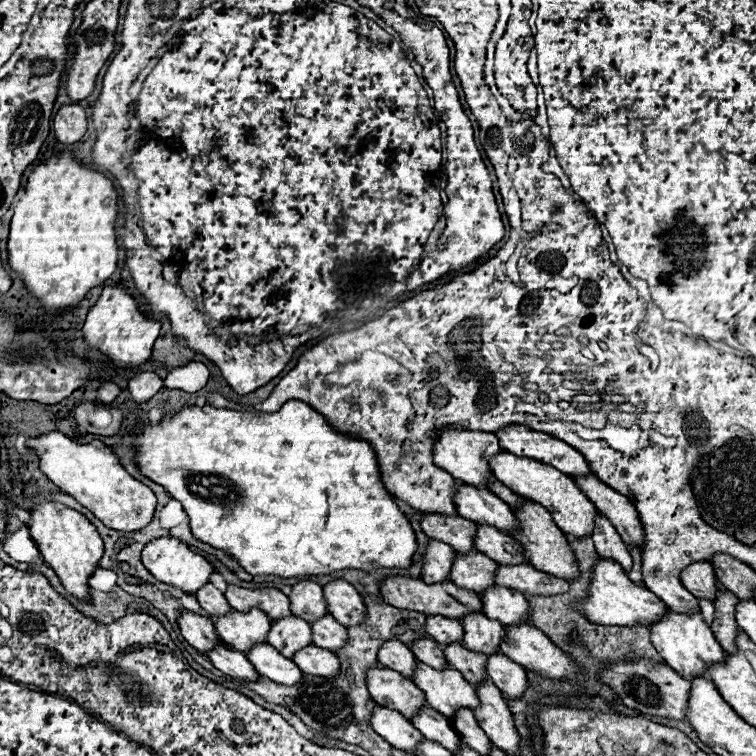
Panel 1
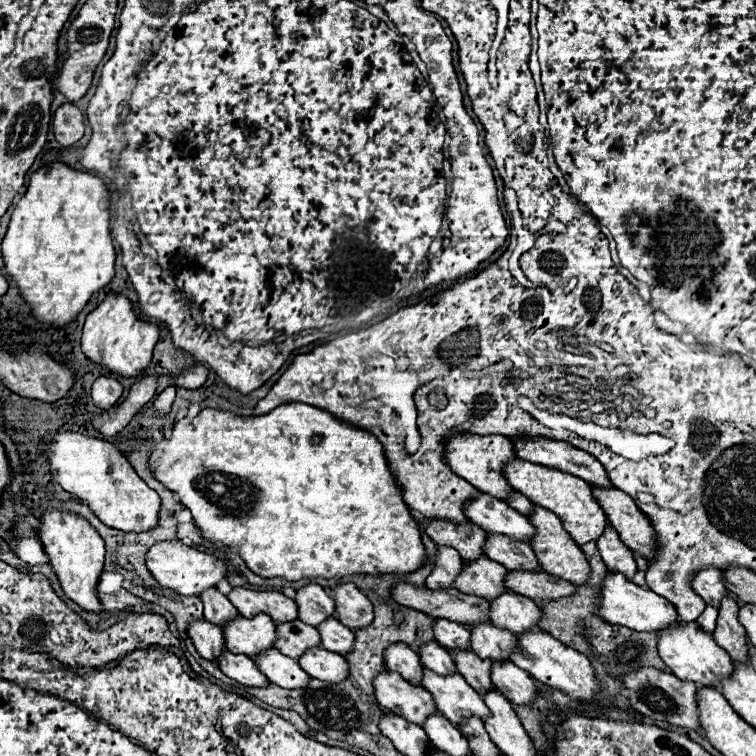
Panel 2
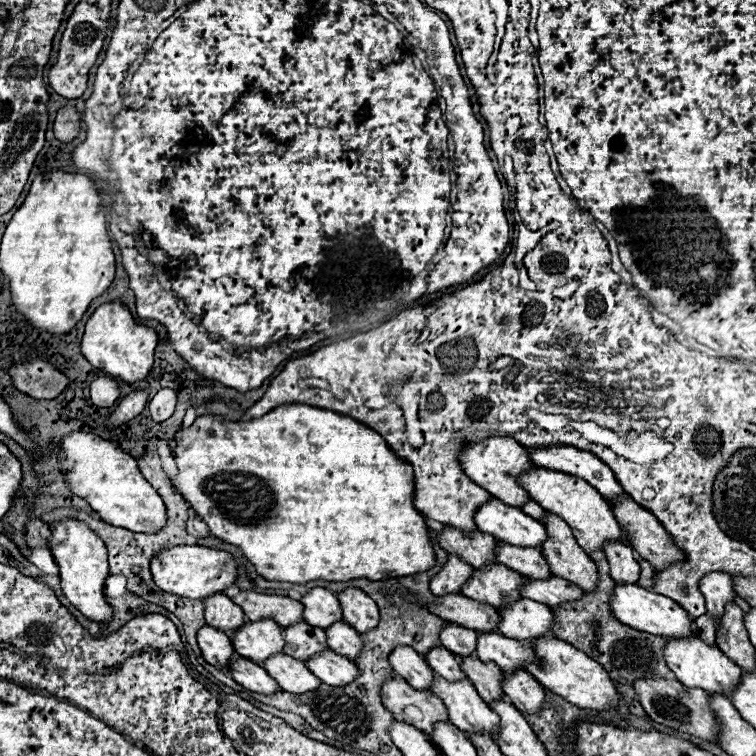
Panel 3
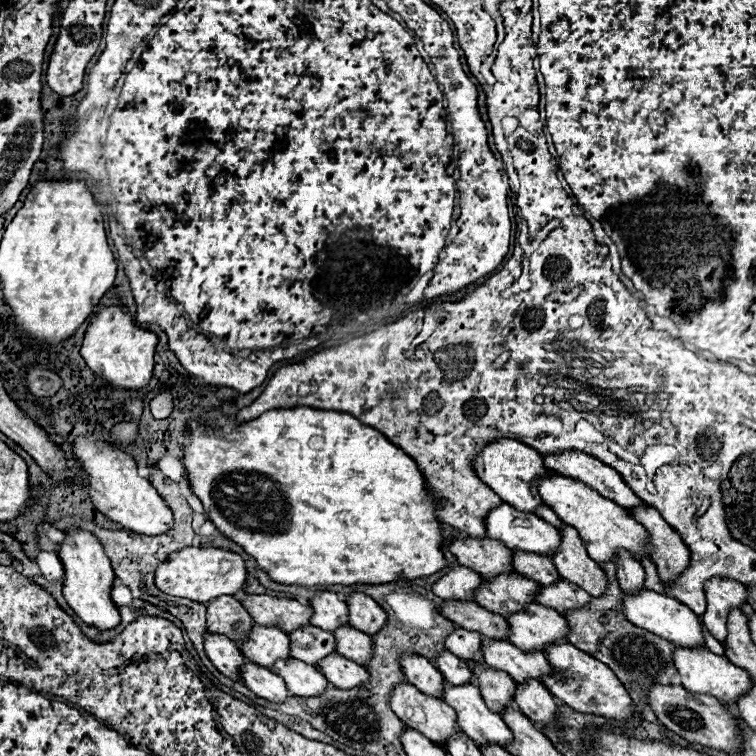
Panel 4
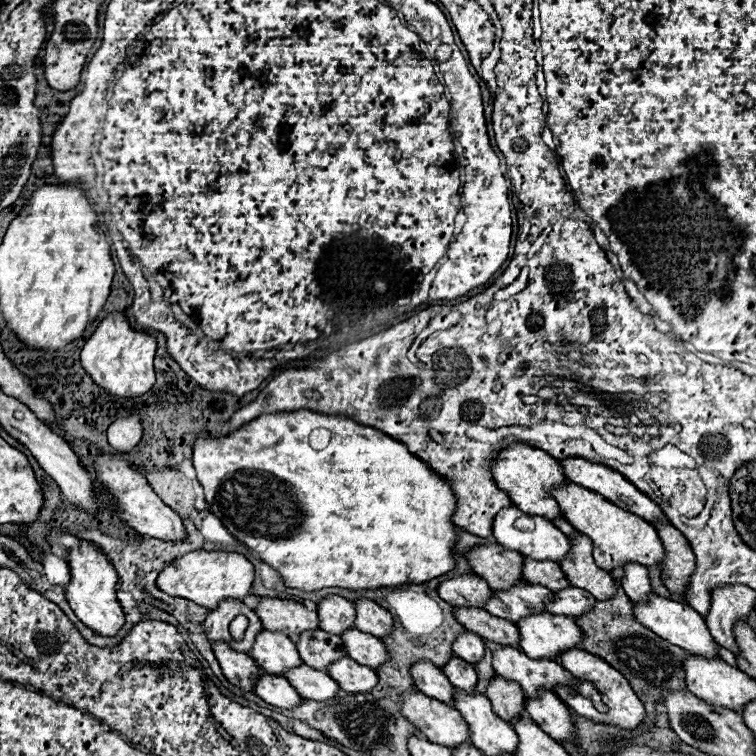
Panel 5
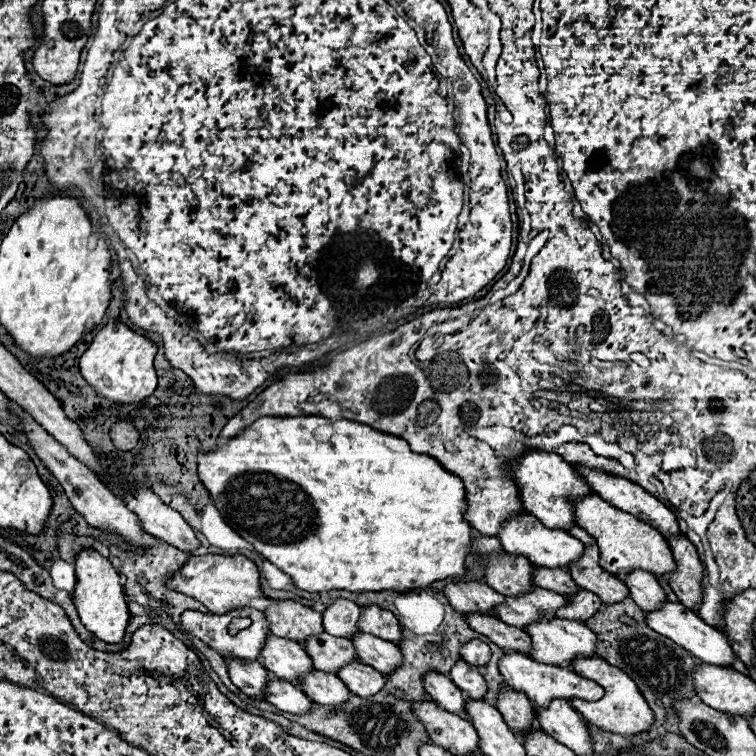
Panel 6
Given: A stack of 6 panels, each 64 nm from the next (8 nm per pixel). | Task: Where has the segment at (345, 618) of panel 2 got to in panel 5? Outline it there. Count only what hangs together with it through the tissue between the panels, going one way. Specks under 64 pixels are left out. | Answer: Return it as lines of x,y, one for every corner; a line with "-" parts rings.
368,598
354,600
354,608
356,608
356,620
354,620
356,630
374,634
378,638
390,634
392,614
388,610
380,608
374,600
368,600

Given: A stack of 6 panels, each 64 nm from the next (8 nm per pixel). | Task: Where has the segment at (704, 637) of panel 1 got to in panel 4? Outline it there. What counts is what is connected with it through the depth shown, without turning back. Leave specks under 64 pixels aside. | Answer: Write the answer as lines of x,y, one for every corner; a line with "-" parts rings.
676,646
674,648
674,666
682,678
682,686
690,692
702,692
702,694
710,694
714,698
718,698
720,702
730,702
734,704
742,694
746,694
746,690
752,686
750,676
746,670
734,666
728,658
718,656
714,652
710,652
708,648
682,648

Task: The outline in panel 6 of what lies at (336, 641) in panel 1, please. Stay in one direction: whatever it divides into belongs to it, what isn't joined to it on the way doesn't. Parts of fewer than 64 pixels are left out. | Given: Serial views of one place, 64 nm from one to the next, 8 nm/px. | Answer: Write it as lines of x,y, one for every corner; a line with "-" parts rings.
358,632
358,636
356,634
350,636
350,640
356,648
358,660
362,664
376,668
382,674
388,674
402,664
400,650
392,642
386,642
382,638
376,638
372,634
362,634
362,632

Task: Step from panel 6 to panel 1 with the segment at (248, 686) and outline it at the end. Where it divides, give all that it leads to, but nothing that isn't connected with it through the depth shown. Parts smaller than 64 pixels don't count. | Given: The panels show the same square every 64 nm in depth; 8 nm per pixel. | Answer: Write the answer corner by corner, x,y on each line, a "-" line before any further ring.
182,610
176,618
176,624
178,624
182,636
186,638
186,642
202,654
208,652
216,642
220,642
216,632
214,632
214,626
212,626
210,618
204,618
200,614

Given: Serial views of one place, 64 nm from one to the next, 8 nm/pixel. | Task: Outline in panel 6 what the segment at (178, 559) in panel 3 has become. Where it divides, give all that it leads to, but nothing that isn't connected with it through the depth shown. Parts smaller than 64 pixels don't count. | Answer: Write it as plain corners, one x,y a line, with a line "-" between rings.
196,554
190,556
178,572
170,576
166,582
170,590
192,596
202,602
212,614
228,612
230,608
244,608
252,598
264,598
260,590
260,574
252,560
242,554
224,556
224,554

